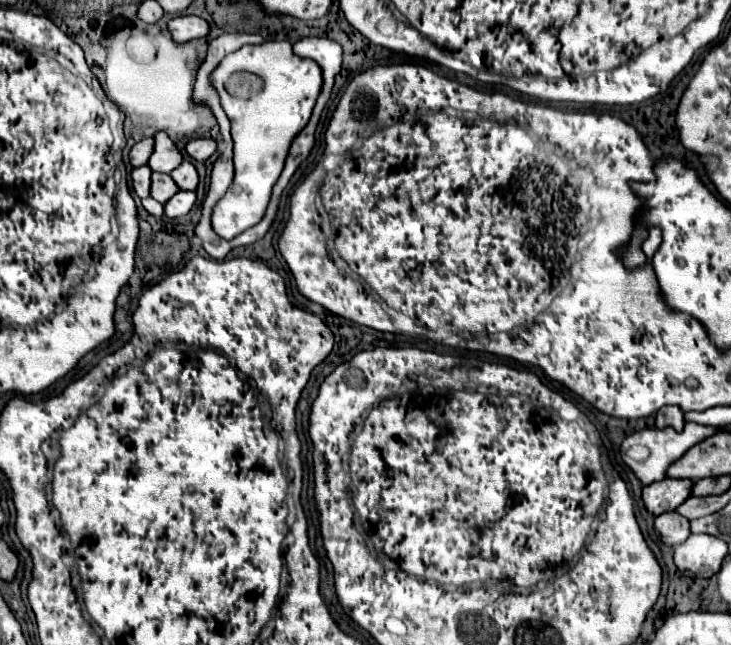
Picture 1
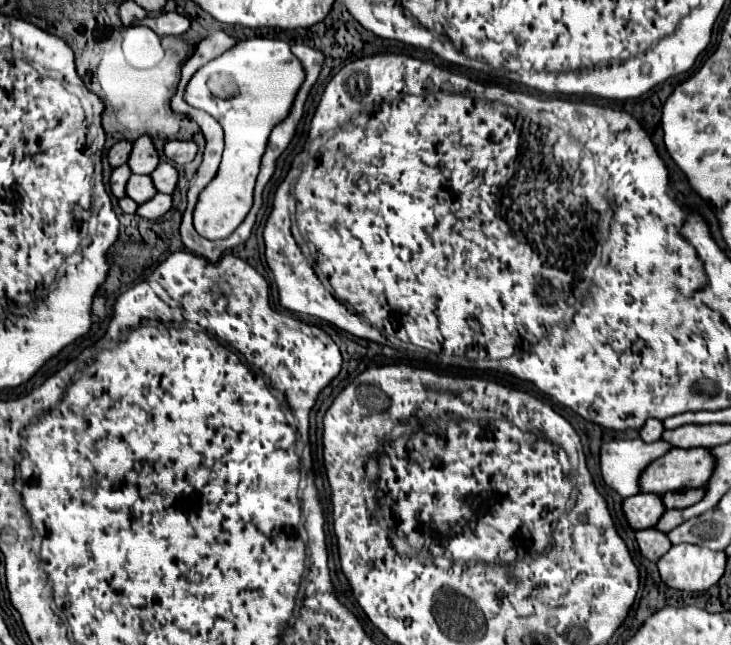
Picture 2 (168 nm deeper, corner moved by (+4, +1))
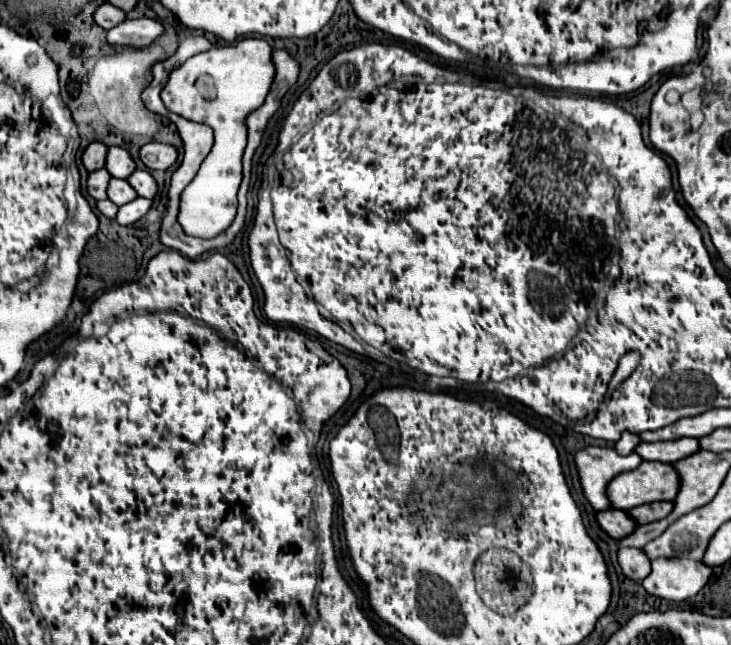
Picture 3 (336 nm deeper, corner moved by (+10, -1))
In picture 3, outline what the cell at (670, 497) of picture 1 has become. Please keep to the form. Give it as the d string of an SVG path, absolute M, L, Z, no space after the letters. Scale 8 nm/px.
M616 508L598 512L596 518L598 518L598 524L616 540L622 540L622 538L630 536L638 526L636 520L626 510L616 510Z

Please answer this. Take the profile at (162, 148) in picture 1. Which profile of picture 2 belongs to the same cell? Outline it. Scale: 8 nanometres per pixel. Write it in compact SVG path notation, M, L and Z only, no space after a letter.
M148 136L134 140L128 166L130 166L132 174L152 174L154 172L154 168L158 166L158 154Z

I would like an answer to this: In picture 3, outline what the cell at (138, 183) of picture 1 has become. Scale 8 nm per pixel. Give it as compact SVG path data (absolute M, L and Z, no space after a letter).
M106 168L92 172L92 174L88 176L88 194L90 194L92 198L96 198L96 200L106 200L106 198L108 198L106 190L108 190L110 178L112 178L112 176L110 176L110 172L108 172Z

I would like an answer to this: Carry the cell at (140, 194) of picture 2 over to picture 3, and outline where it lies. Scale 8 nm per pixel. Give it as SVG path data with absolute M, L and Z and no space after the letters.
M112 178L110 186L108 186L108 198L116 204L116 206L124 206L126 202L132 202L138 198L136 190L130 186L128 180L116 180Z

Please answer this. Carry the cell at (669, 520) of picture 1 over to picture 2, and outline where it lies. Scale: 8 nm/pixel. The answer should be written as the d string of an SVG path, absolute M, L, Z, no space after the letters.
M646 528L646 530L638 530L636 532L636 542L640 548L640 554L650 560L656 562L662 554L668 552L670 548L670 540L664 532L658 532L654 528Z

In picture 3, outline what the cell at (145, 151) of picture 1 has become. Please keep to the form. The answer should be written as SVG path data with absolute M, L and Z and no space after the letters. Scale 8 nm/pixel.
M92 142L84 154L82 154L82 162L86 166L88 172L94 172L94 170L100 170L106 166L106 154L108 154L108 146L102 144L102 142Z

